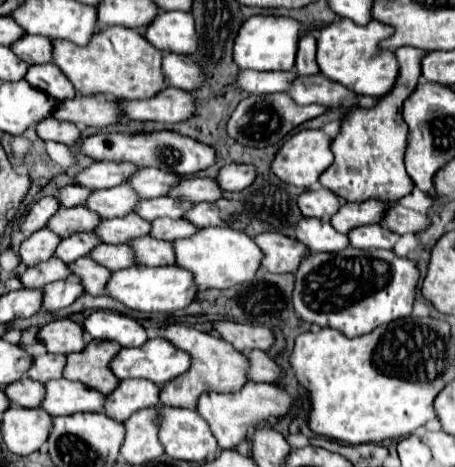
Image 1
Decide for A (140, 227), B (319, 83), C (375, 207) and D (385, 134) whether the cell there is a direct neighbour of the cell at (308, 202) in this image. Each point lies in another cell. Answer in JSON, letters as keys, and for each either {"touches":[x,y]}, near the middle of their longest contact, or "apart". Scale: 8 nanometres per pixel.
{"A":"apart","B":"apart","C":{"touches":[336,212]},"D":{"touches":[331,191]}}

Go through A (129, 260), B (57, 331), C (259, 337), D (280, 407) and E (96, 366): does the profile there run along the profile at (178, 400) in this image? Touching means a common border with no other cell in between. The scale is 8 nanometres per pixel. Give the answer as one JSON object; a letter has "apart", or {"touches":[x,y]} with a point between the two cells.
{"A":"apart","B":"apart","C":{"touches":[233,346]},"D":{"touches":[220,392]},"E":"apart"}

